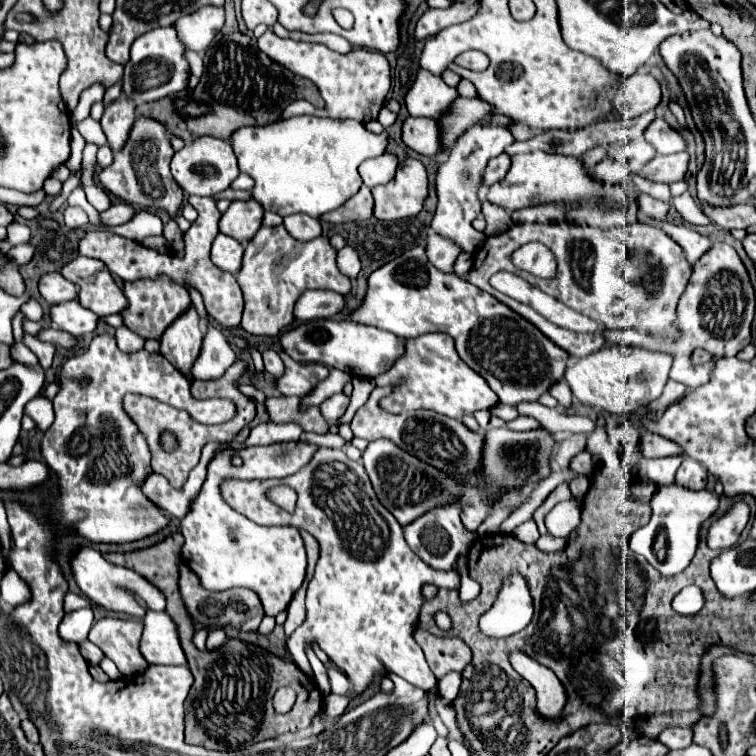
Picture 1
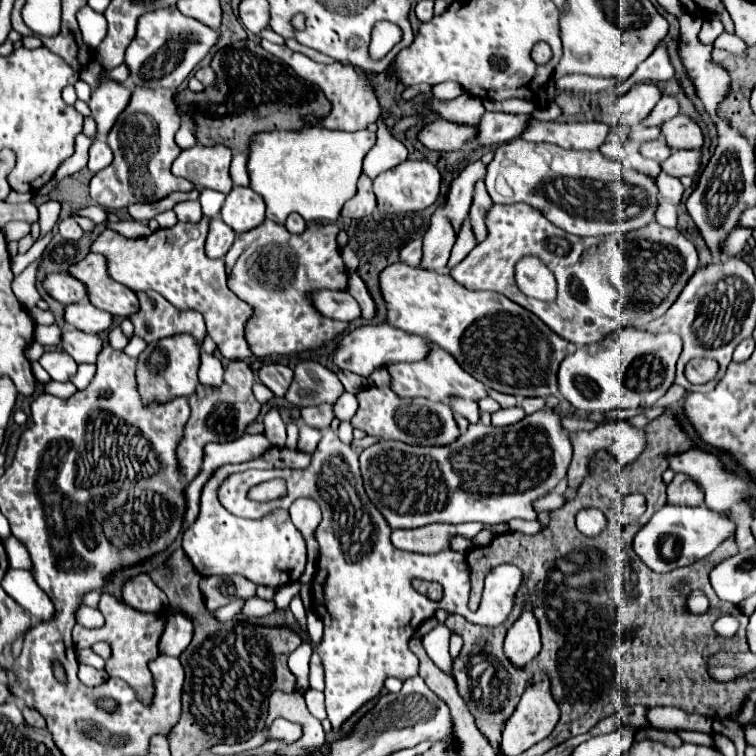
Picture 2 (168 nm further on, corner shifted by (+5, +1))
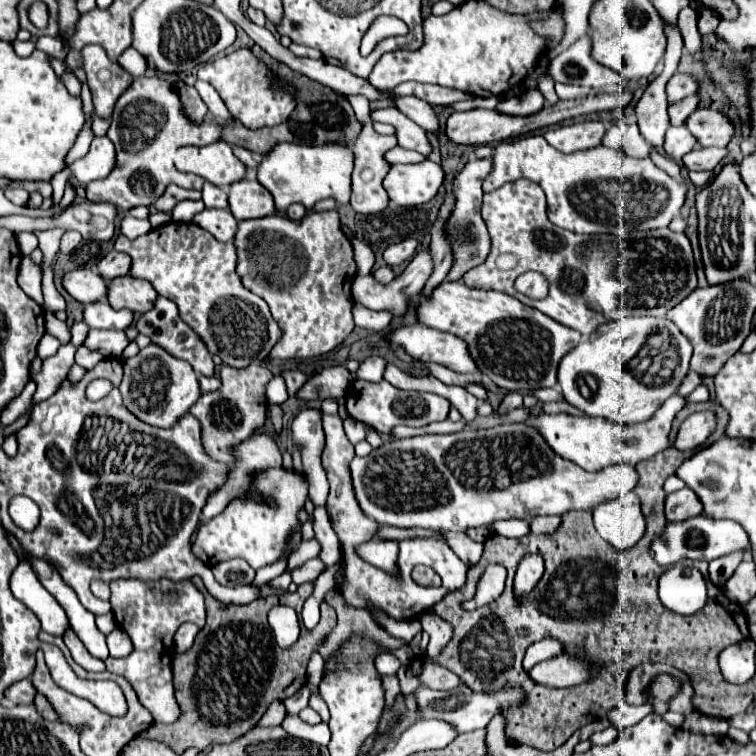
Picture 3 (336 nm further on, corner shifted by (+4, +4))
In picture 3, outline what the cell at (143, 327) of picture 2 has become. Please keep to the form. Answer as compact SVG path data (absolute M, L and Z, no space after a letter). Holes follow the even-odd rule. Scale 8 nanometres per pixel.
M157 296L155 306L153 306L149 312L141 314L141 316L135 320L135 328L137 328L141 334L149 336L151 342L163 346L169 354L187 360L187 362L193 366L195 372L205 374L205 376L213 376L213 368L215 368L215 366L213 366L211 354L209 354L205 342L197 336L197 332L195 332L193 328L189 328L189 326L181 320L181 316L179 316L179 312L177 312L177 306L175 306L169 298Z

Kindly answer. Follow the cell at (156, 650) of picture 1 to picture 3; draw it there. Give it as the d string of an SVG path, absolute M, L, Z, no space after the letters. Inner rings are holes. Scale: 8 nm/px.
M181 624L175 632L175 652L187 652L187 648L193 644L199 628L195 624Z

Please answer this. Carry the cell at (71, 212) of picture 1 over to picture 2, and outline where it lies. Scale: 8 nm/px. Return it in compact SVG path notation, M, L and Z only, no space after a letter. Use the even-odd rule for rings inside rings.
M64 219L64 221L60 221L58 229L60 229L60 237L66 239L66 241L76 241L76 239L82 237L82 229L80 229L78 223L74 223L72 219Z

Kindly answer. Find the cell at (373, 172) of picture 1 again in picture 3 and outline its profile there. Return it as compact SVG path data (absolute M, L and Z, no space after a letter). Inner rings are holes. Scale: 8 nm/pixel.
M391 148L389 152L385 152L385 160L389 164L415 164L415 162L425 160L425 156L413 150L405 150L405 148Z

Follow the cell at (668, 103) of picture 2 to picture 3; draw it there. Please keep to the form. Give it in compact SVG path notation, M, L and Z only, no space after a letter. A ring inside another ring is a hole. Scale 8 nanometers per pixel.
M675 72L671 76L671 80L667 82L667 100L669 100L669 104L675 104L675 102L695 94L695 90L697 90L697 84L689 74Z

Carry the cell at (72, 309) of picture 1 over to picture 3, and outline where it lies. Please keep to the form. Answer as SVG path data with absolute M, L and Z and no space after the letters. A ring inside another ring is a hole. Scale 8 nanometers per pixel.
M97 300L83 306L83 320L89 328L125 330L133 322L133 312L113 310L107 300Z

